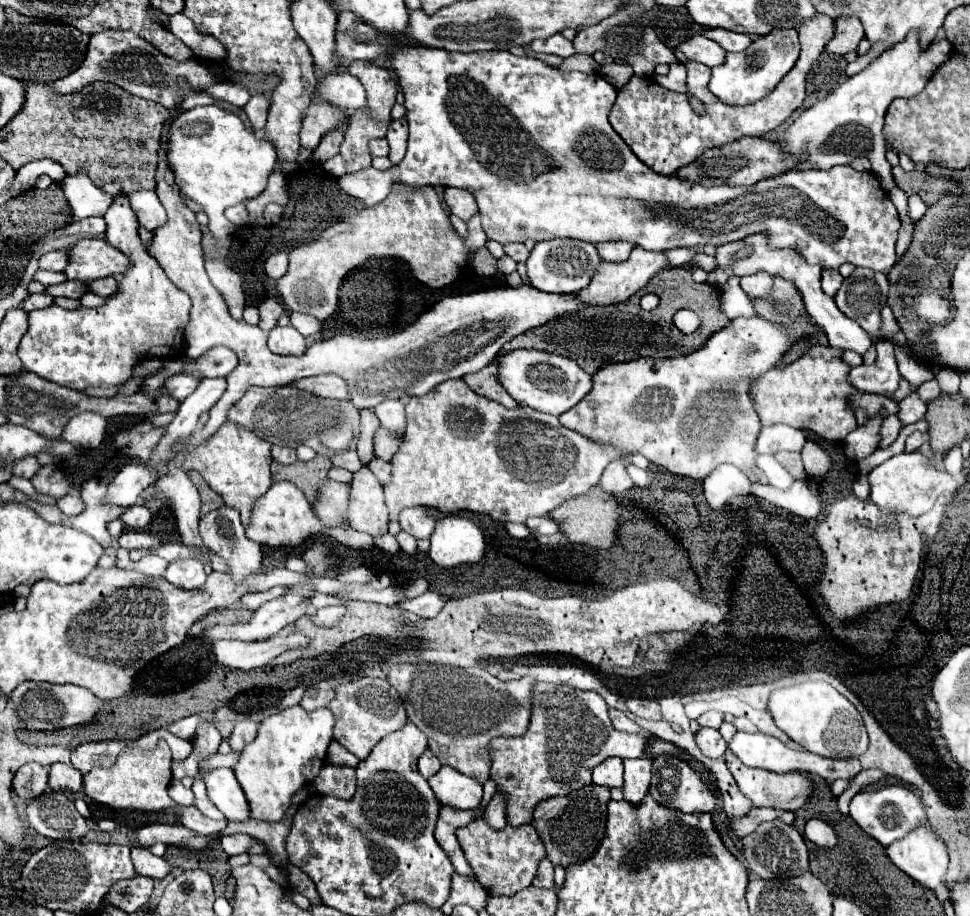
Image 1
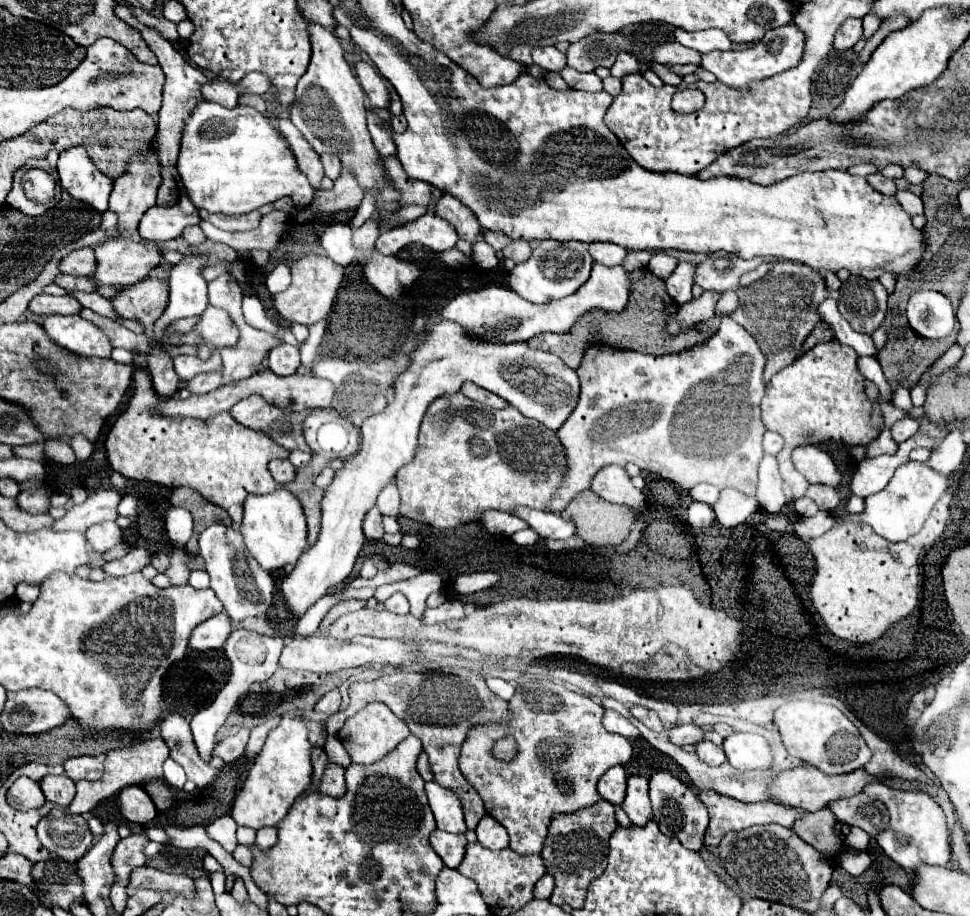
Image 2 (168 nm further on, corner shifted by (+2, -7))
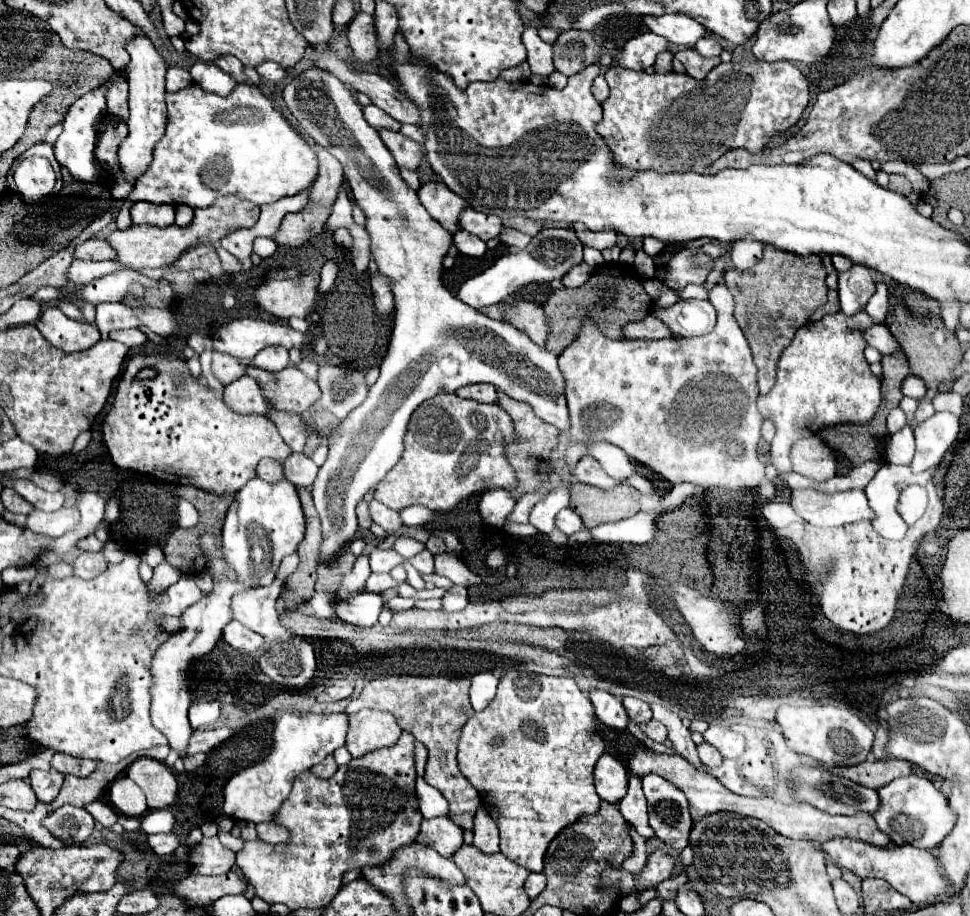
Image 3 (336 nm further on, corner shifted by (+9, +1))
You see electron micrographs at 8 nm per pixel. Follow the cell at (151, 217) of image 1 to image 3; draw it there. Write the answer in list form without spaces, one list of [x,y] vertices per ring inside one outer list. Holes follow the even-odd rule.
[[[137,201],[131,205],[133,225],[155,225],[169,227],[175,221],[175,211],[171,205],[153,205],[147,201]]]

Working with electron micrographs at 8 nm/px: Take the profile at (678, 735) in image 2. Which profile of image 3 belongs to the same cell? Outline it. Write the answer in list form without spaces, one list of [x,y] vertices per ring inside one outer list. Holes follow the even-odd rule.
[[[651,719],[649,723],[639,723],[639,729],[641,729],[649,739],[653,739],[653,741],[657,741],[657,743],[663,743],[663,741],[667,739],[667,729],[663,727],[663,723],[659,723],[659,721],[655,721],[655,719]]]

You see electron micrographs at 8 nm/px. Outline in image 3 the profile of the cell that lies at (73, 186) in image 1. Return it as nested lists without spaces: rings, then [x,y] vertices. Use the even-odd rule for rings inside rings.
[[[105,81],[101,87],[81,95],[69,109],[65,121],[63,121],[63,133],[59,135],[57,143],[55,143],[55,157],[59,161],[59,165],[67,167],[71,171],[71,175],[79,181],[95,181],[101,173],[101,167],[97,165],[95,157],[93,157],[93,151],[95,151],[95,137],[97,137],[97,131],[95,131],[95,123],[101,115],[107,113],[107,103],[105,103],[105,91],[109,87],[109,81]]]

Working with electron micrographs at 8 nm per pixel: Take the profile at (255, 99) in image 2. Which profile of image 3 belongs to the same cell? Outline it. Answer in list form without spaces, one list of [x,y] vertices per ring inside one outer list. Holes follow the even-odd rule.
[[[225,55],[225,57],[221,57],[221,59],[215,59],[213,63],[219,65],[223,71],[227,71],[231,77],[235,77],[239,83],[247,81],[247,77],[245,77],[245,73],[243,73],[243,63],[239,63],[237,57]]]

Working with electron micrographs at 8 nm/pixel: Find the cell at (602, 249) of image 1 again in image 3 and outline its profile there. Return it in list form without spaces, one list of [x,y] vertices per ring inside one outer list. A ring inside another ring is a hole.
[[[575,223],[573,225],[577,237],[581,239],[583,245],[589,245],[589,247],[595,247],[595,249],[605,249],[605,247],[613,247],[617,243],[617,231],[589,231],[583,223]]]

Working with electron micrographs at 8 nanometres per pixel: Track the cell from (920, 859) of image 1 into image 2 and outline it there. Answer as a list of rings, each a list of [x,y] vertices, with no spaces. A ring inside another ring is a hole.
[[[878,781],[868,783],[862,793],[882,801],[889,811],[889,826],[886,831],[876,835],[876,841],[896,865],[900,865],[908,873],[916,873],[920,865],[940,865],[940,867],[948,865],[950,845],[948,845],[946,817],[932,797],[920,791],[903,791],[886,787]]]

